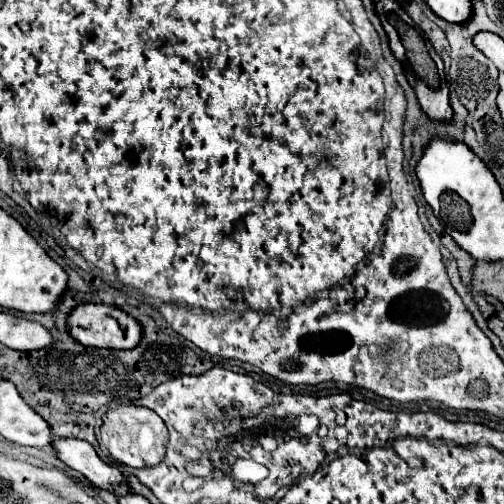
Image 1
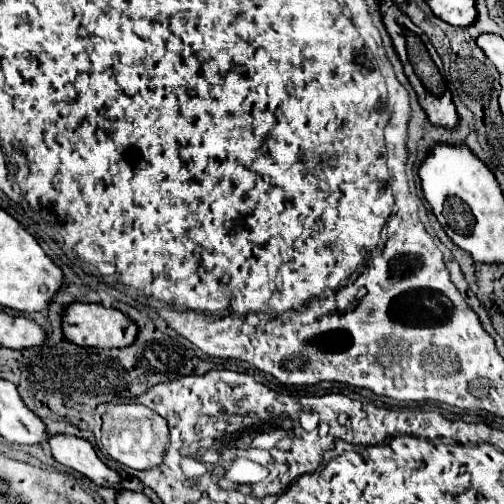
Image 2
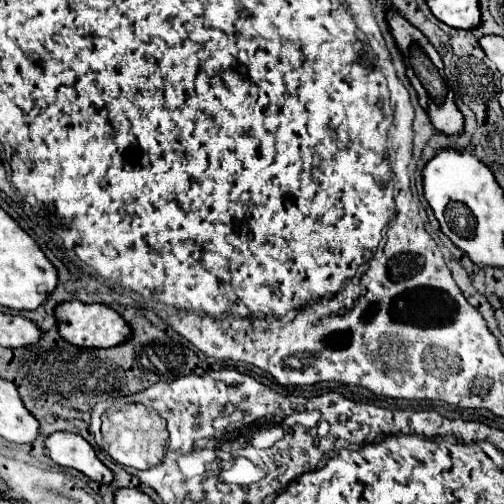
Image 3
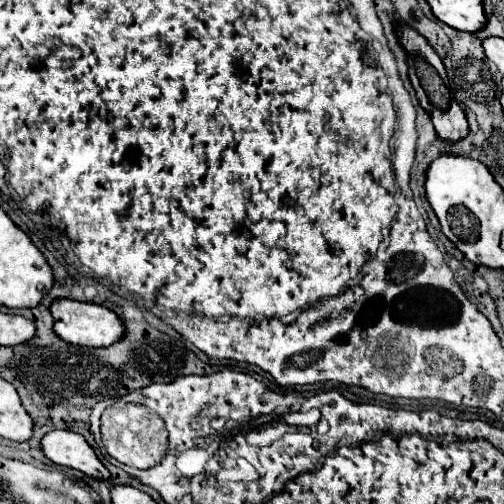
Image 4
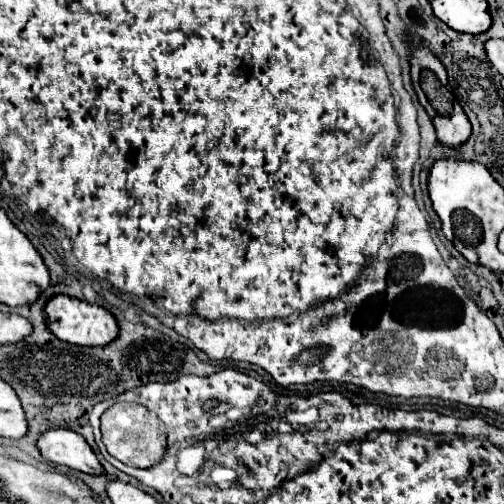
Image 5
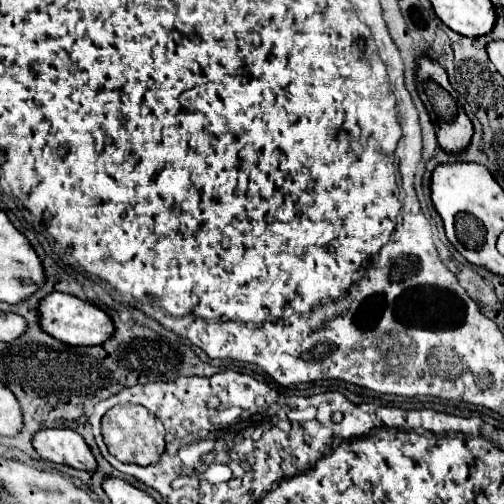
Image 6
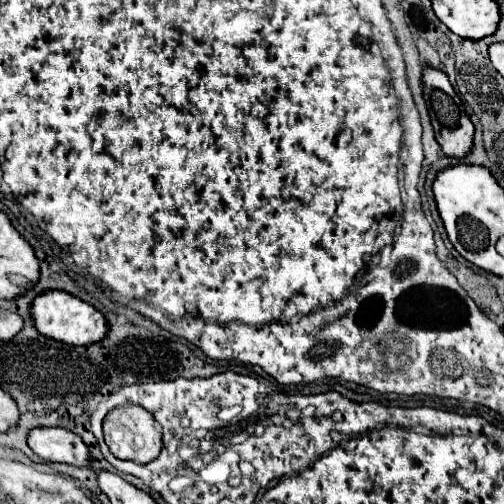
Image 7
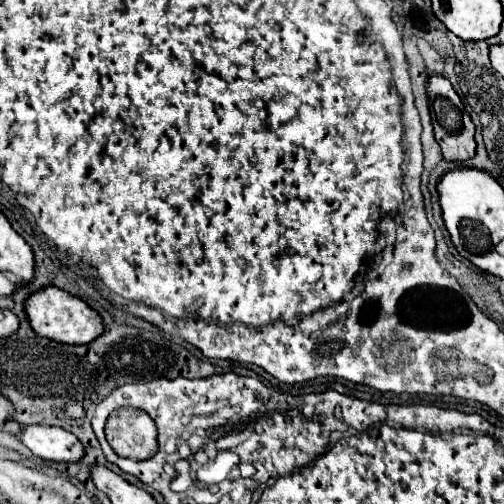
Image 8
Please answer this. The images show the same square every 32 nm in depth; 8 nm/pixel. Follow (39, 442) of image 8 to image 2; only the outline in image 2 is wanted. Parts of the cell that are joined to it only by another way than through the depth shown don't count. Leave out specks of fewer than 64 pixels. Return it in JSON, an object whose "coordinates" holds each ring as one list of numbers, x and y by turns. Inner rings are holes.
{"coordinates":[[52,436,48,440,48,446,52,450,52,456,60,464,64,464,72,470,78,470,80,474,84,474,86,478,90,478,98,486,114,488,118,492,122,490,120,474,116,470,108,468,98,458,98,454,90,442,80,440,76,436]]}

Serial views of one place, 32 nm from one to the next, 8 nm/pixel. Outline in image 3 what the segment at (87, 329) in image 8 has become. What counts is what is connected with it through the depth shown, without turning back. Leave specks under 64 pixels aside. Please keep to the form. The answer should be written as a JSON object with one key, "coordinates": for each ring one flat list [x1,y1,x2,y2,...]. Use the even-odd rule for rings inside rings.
{"coordinates":[[78,300,64,302,56,308,56,316,58,316,58,330,64,336,64,340,82,348,112,348,132,338,132,328,128,326,128,322,116,310,104,304,84,304]]}

